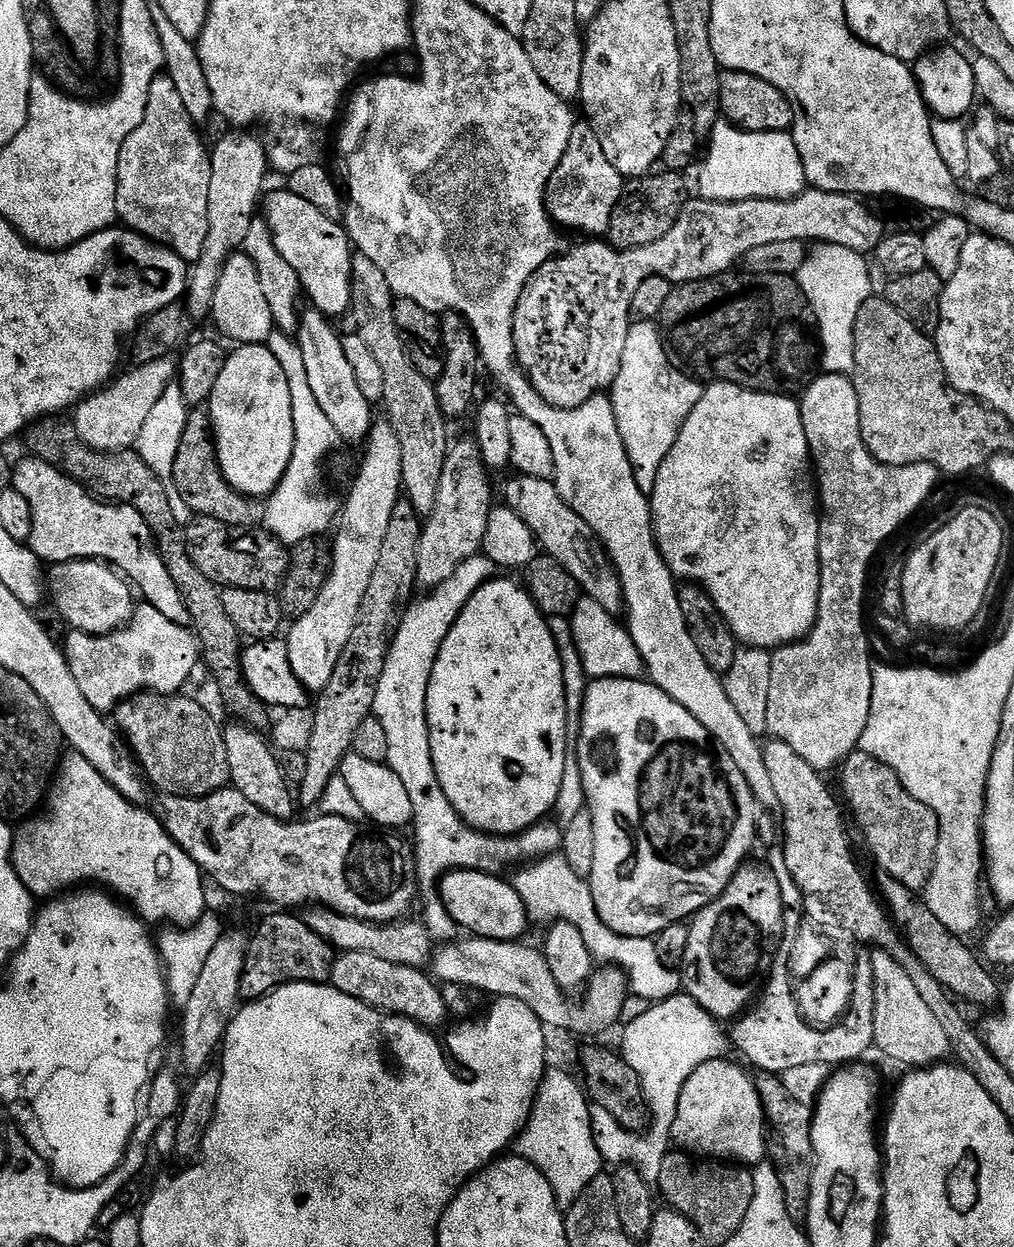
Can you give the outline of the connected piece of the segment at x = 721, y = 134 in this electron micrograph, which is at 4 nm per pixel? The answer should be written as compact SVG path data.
M727 122L717 123L711 133L708 153L703 153L699 195L708 201L789 200L806 191L804 167L798 146L788 132L744 132Z

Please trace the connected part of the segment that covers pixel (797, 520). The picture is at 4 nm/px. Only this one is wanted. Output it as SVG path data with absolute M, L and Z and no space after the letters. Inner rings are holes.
M712 382L705 387L698 406L686 418L682 430L678 434L678 442L666 454L666 462L662 462L662 470L658 470L658 478L654 482L654 490L650 494L652 505L652 528L656 532L656 545L672 571L672 575L680 582L699 584L706 589L714 606L722 614L722 618L730 626L741 645L749 648L766 648L775 650L785 644L794 644L804 639L816 624L818 614L818 594L820 593L820 518L818 507L818 488L814 483L814 465L810 459L806 430L802 426L802 414L799 403L791 395L778 392L755 392L749 388L739 388L737 384Z

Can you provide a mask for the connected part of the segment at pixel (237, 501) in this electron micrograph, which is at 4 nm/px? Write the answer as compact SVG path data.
M196 406L189 411L182 440L179 443L177 458L174 460L173 480L170 484L177 488L183 502L197 517L205 516L217 519L218 522L225 523L231 530L252 530L263 525L264 504L259 499L244 496L238 490L234 490L222 474L216 453L216 438L212 434L212 419L207 407Z

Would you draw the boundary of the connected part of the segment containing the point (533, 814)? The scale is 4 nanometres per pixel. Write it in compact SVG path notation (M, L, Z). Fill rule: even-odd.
M493 578L487 580L479 590L466 602L460 617L450 626L450 634L446 634L446 642L442 642L442 650L438 650L438 658L434 662L434 670L430 674L428 693L426 694L426 718L430 730L430 754L434 758L434 770L438 774L438 782L442 790L446 790L446 798L450 806L471 828L487 832L489 836L516 836L528 828L541 823L553 811L558 802L558 792L562 785L562 772L566 765L566 754L570 747L568 735L568 711L566 710L566 690L562 678L562 658L558 658L558 646L554 646L554 634L550 634L549 617L538 610L531 594L523 583L512 580Z

